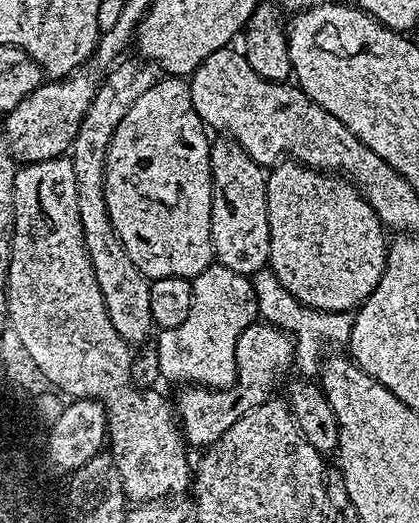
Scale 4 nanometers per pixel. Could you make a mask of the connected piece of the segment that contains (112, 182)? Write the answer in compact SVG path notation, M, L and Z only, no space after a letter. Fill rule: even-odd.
M163 76L155 80L154 85L144 92L140 98L128 107L124 119L120 119L119 126L111 135L111 145L107 151L106 165L106 201L107 213L111 217L112 227L118 232L120 242L124 250L128 251L129 258L139 268L147 279L156 277L185 277L193 279L200 275L215 260L212 239L210 238L210 208L212 207L212 195L210 194L210 146L211 138L206 138L208 129L192 107L192 98L189 94L189 84L181 77Z

